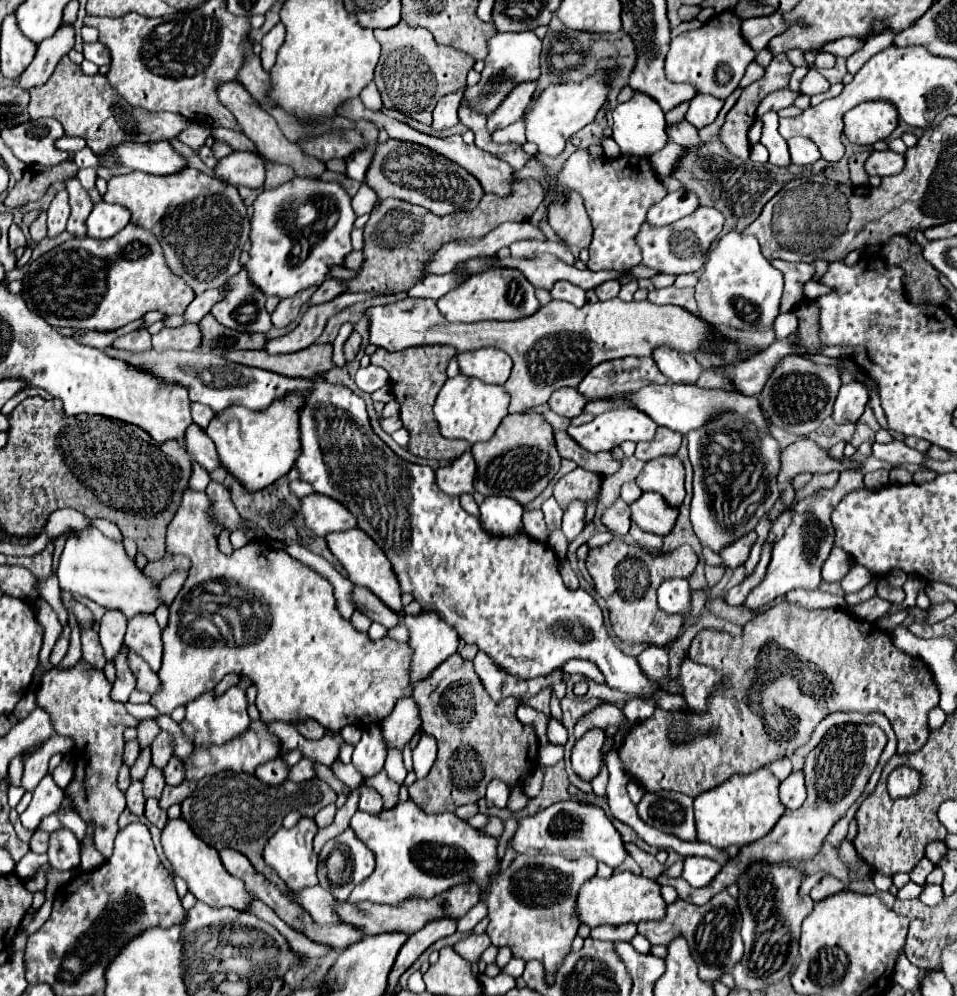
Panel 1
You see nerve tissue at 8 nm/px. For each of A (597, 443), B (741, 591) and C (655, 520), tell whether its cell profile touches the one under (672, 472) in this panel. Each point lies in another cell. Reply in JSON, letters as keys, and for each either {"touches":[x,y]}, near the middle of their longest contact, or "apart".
{"A":"apart","B":"apart","C":{"touches":[663,496]}}

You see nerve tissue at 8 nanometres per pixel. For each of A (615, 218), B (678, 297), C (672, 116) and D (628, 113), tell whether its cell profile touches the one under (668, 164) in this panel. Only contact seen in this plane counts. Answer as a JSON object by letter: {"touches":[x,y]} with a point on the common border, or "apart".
{"A":{"touches":[653,167]},"B":"apart","C":"apart","D":{"touches":[660,150]}}

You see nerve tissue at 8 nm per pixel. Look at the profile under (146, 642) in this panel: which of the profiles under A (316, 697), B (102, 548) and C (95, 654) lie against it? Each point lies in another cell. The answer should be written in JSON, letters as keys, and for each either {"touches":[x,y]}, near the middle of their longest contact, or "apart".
{"A":{"touches":[162,652]},"B":{"touches":[140,614]},"C":"apart"}

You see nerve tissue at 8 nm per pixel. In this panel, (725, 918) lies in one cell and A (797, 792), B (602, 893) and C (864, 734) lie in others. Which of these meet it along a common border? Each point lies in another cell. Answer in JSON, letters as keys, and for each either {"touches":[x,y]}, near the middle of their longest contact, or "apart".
{"A":"apart","B":{"touches":[654,919]},"C":{"touches":[702,904]}}

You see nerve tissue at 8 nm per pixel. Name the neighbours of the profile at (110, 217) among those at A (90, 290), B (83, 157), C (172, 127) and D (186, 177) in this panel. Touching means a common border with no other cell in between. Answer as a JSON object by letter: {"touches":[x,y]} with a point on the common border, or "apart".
{"A":{"touches":[113,235]},"B":"apart","C":"apart","D":{"touches":[120,205]}}

